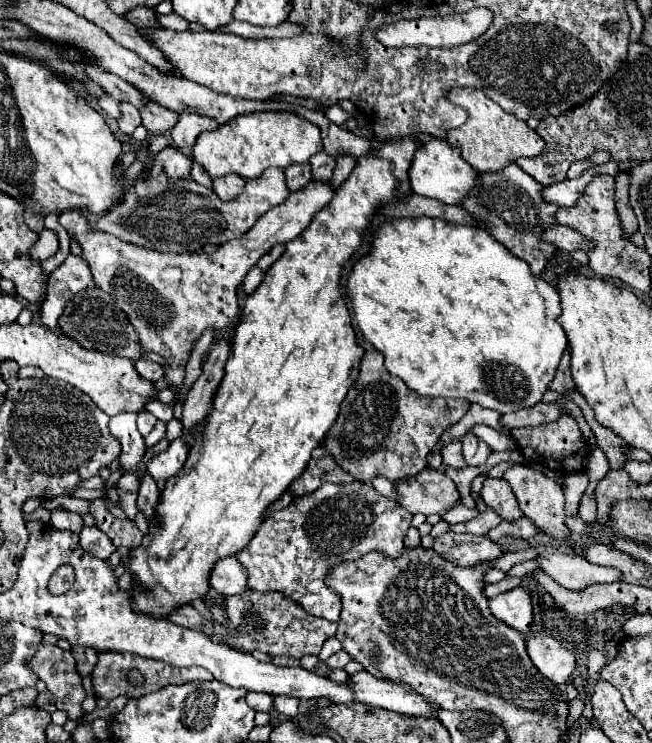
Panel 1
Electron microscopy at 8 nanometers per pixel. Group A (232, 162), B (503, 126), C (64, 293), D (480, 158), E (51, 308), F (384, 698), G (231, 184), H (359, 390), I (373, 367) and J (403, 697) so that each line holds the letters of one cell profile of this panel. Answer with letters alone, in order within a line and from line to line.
A
B D
C E
F J
G
H I

